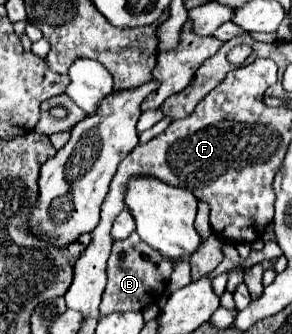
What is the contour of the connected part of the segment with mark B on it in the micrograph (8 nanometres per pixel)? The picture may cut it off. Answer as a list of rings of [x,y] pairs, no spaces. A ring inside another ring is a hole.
[[[131,234],[127,240],[115,242],[111,256],[107,260],[107,288],[101,300],[101,316],[111,312],[145,310],[147,306],[155,304],[167,288],[171,272],[173,262],[151,250],[137,234]]]

